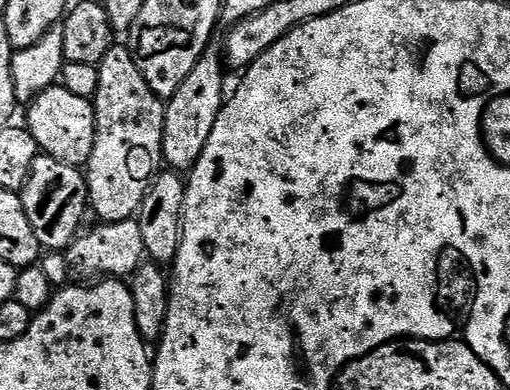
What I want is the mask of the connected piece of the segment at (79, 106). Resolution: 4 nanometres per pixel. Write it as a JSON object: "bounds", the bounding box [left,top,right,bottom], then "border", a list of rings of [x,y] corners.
{"bounds":[26,87,96,166],"border":[[[53,87],[42,91],[30,102],[27,109],[28,121],[26,121],[26,128],[34,135],[41,154],[58,159],[67,165],[87,166],[90,155],[94,151],[94,139],[96,138],[96,107],[89,98],[74,95],[74,91],[63,87]]]}

